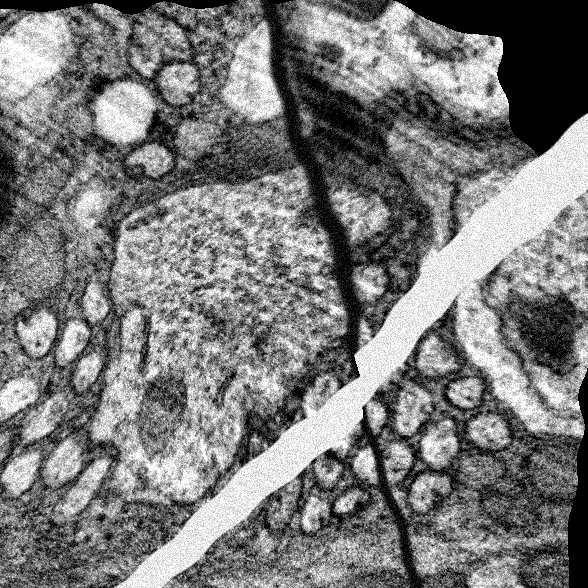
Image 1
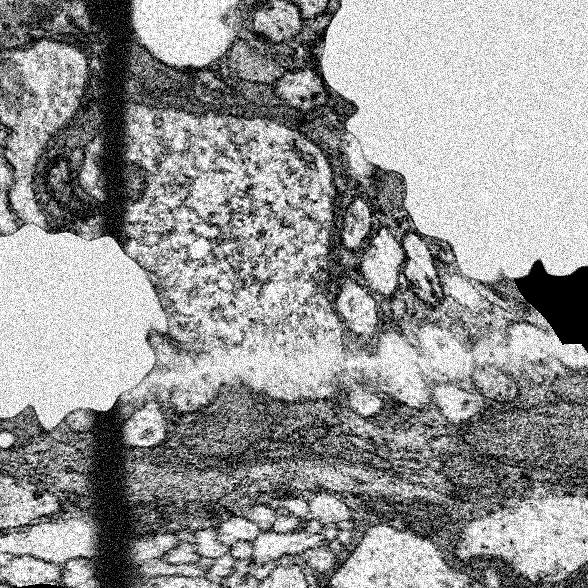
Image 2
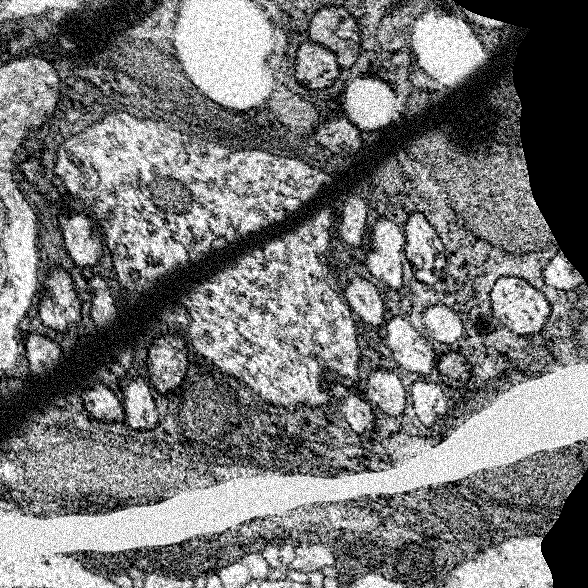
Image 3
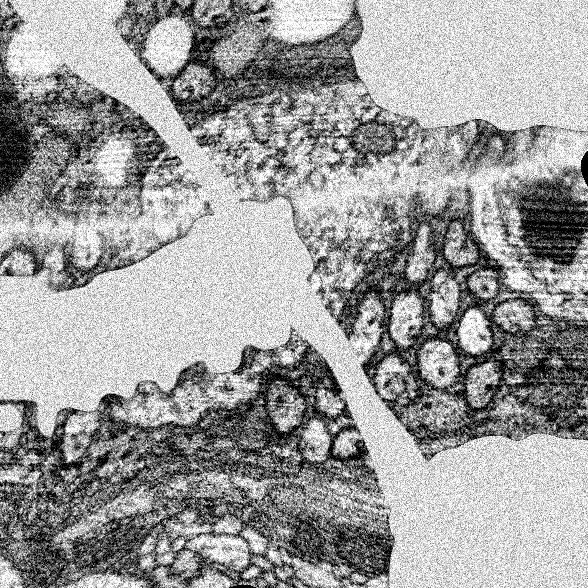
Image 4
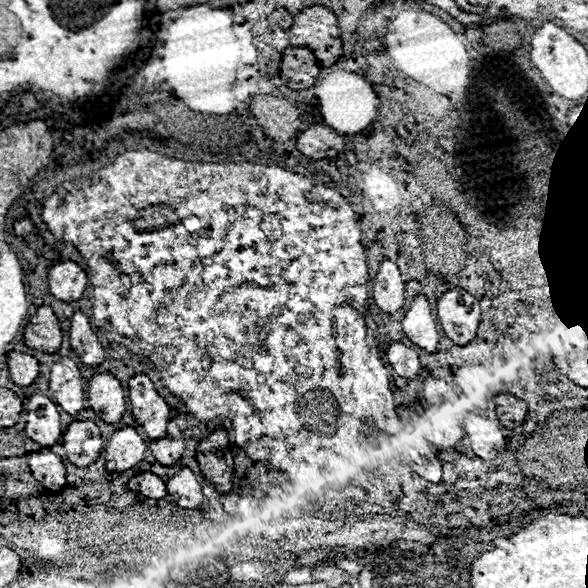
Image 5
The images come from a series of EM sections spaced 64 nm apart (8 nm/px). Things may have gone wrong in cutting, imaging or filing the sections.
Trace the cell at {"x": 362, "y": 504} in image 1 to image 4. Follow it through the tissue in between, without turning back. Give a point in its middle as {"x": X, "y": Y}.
{"x": 351, "y": 443}

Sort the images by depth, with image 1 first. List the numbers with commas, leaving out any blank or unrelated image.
1, 5, 4, 3, 2

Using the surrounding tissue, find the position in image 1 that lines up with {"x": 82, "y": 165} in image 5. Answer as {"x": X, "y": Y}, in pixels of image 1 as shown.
{"x": 351, "y": 165}

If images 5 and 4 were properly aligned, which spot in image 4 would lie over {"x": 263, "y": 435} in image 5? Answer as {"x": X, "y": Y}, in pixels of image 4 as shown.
{"x": 229, "y": 392}

